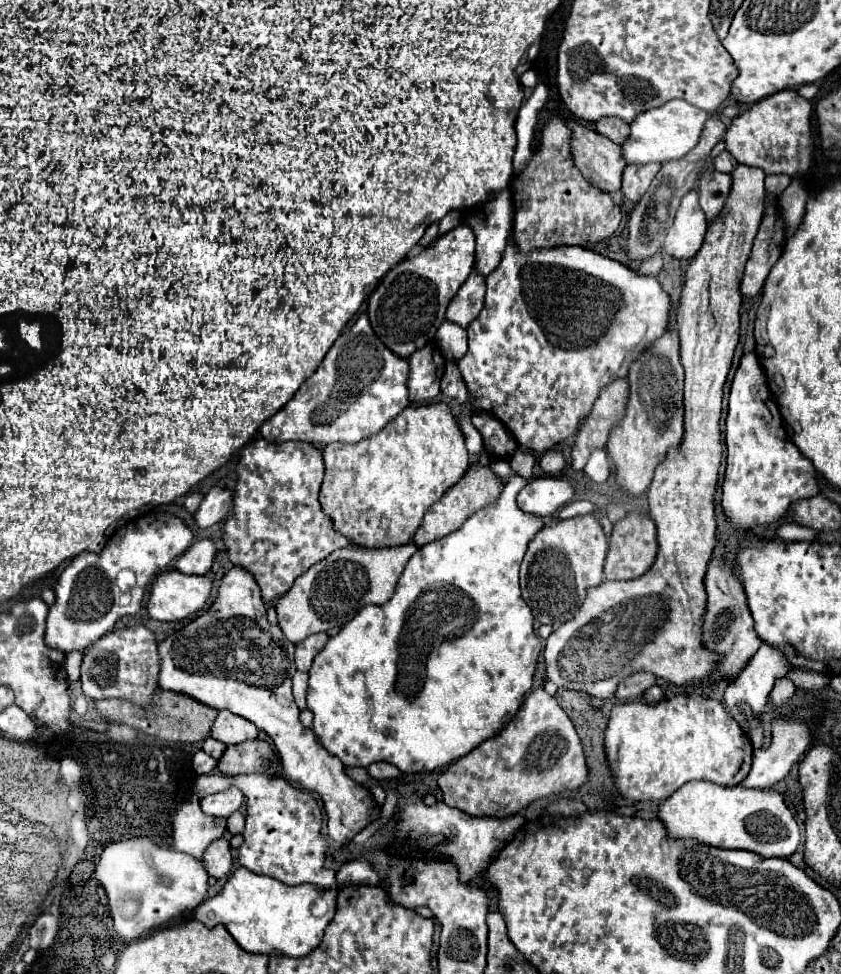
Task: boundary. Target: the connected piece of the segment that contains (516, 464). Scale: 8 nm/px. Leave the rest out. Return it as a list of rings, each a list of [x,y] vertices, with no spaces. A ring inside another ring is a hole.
[[[521,447],[515,449],[515,455],[509,459],[511,468],[525,479],[531,479],[535,467],[535,457],[531,451],[525,451]]]

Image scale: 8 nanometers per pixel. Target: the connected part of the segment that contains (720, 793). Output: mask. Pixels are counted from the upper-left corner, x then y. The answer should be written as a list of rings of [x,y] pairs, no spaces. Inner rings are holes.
[[[689,781],[657,811],[667,835],[673,839],[695,839],[719,849],[747,849],[761,857],[789,857],[799,845],[799,827],[783,797],[771,789],[743,789],[743,785],[721,787],[711,781]]]

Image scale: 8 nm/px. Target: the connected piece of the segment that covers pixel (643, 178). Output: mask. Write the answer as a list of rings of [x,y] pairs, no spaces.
[[[659,163],[625,167],[625,171],[623,171],[623,185],[621,185],[623,197],[627,201],[631,201],[631,203],[639,203],[639,199],[645,195],[645,191],[649,189],[649,185],[655,179],[659,169],[661,169]]]

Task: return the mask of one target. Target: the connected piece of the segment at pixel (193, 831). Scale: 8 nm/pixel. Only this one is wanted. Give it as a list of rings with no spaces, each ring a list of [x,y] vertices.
[[[193,793],[189,797],[189,801],[185,805],[181,805],[181,809],[175,813],[175,819],[173,819],[173,849],[189,853],[189,855],[193,855],[195,859],[201,861],[203,853],[207,851],[207,847],[215,839],[221,839],[223,833],[225,833],[225,821],[203,815],[201,809],[199,809],[199,797]]]

